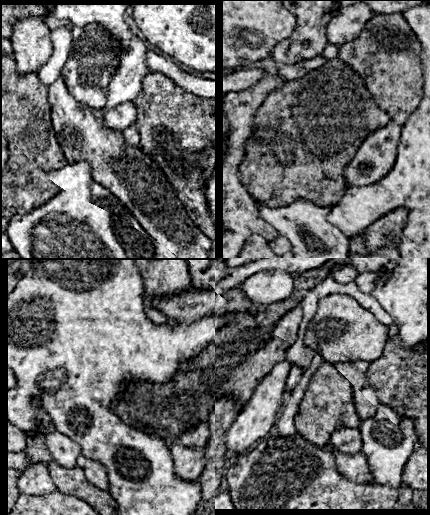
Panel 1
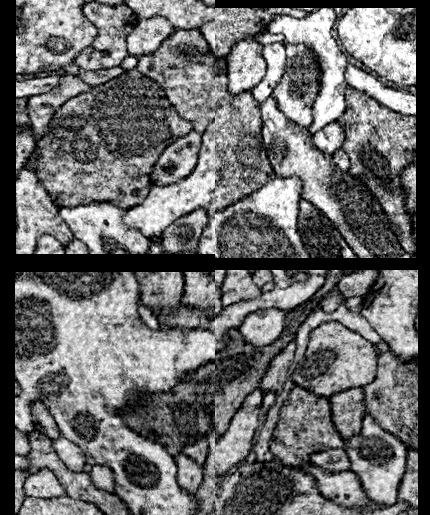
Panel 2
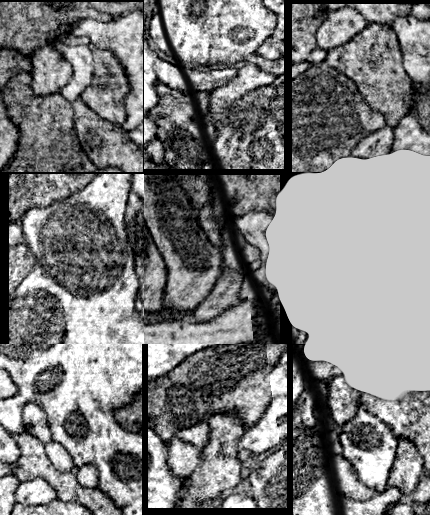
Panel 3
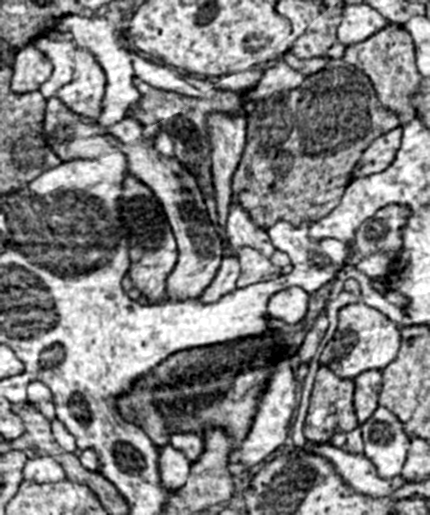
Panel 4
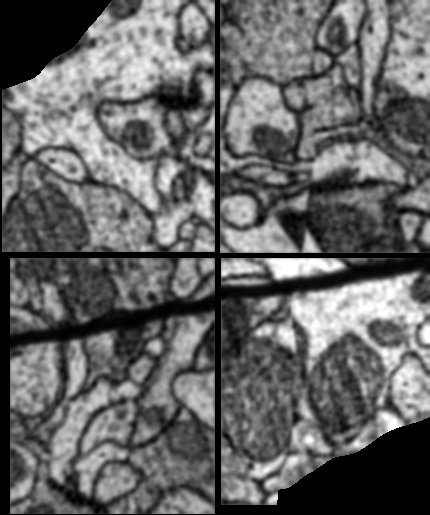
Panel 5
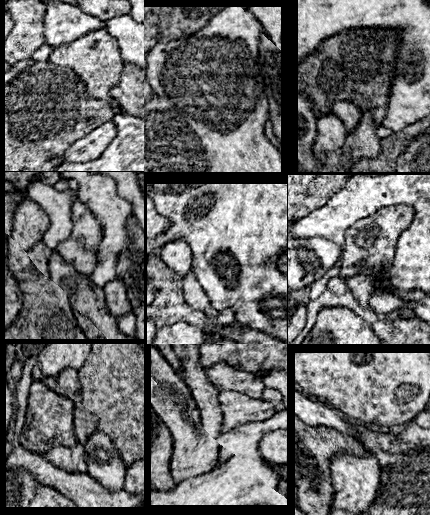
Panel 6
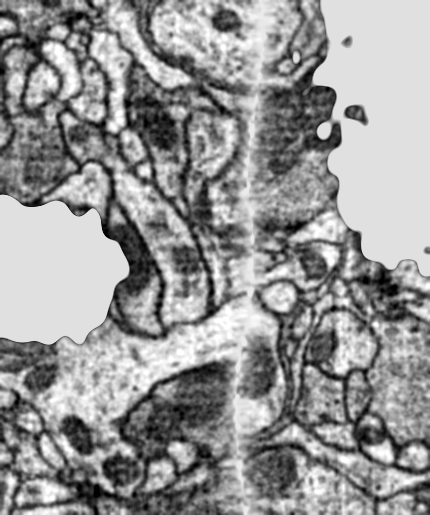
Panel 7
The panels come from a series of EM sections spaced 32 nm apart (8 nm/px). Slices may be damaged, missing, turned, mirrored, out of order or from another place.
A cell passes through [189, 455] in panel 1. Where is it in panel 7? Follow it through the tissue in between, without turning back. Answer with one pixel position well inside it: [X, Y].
[161, 474]

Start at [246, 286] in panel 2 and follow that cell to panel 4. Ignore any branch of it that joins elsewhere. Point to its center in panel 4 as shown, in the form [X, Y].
[255, 267]

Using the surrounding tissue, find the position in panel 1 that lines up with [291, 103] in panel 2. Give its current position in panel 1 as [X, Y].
[81, 87]

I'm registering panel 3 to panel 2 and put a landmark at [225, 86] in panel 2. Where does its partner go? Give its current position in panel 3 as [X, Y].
[31, 85]

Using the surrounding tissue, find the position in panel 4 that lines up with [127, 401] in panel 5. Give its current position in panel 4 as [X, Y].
[97, 112]

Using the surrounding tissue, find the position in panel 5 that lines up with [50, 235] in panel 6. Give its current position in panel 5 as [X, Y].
[119, 455]

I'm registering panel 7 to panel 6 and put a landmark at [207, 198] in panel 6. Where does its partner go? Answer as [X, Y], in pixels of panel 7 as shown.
[46, 373]

